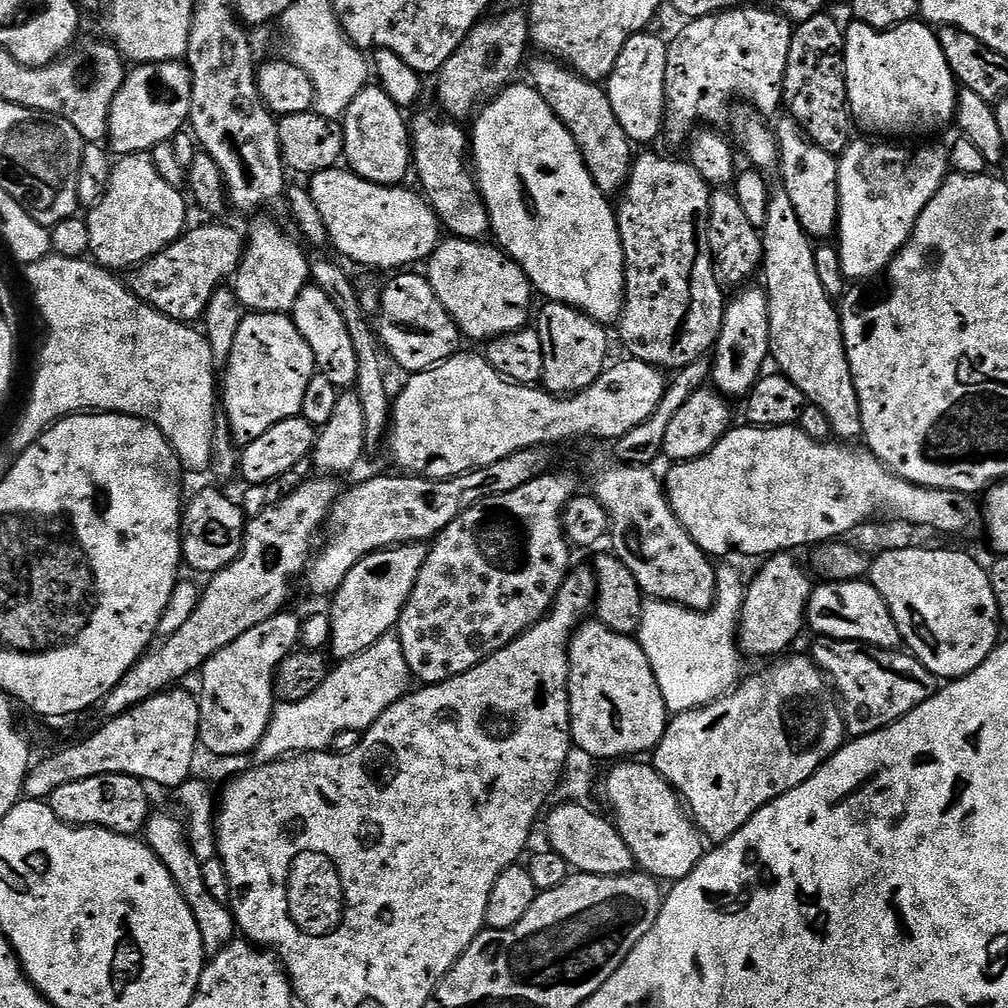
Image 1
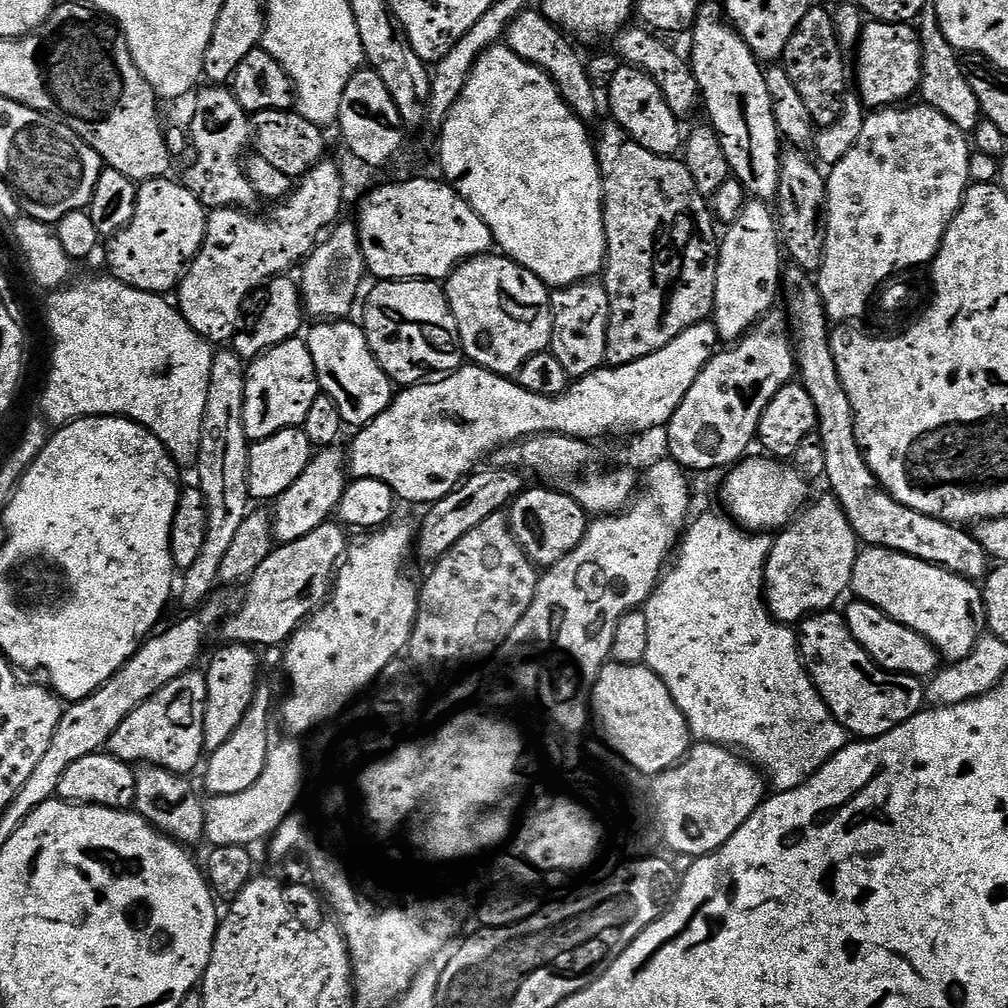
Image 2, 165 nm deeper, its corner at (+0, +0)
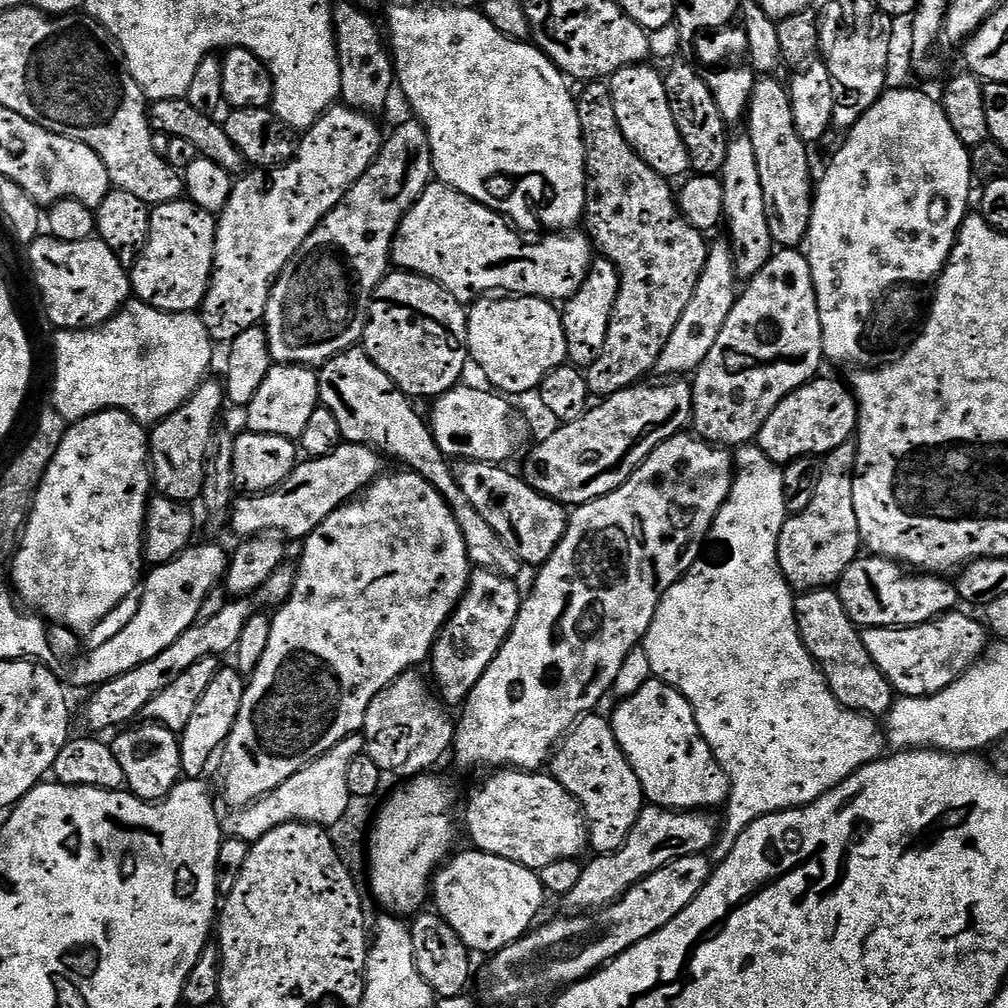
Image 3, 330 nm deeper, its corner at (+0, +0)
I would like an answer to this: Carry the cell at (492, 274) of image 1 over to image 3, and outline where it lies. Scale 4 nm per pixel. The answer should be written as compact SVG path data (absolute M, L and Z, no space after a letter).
M504 294L499 298L477 298L471 301L467 314L468 355L471 363L477 364L484 371L485 378L489 380L487 383L497 393L507 394L512 398L524 396L527 392L535 393L546 374L550 374L550 370L561 368L568 360L564 318L561 309L551 300L511 294Z

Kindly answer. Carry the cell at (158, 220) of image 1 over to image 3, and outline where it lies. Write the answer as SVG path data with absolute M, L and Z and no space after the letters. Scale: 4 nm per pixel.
M187 198L151 209L148 240L130 264L135 299L163 312L196 312L212 277L217 217Z

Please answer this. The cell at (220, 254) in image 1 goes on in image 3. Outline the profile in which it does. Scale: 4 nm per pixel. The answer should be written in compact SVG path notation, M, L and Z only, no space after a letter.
M333 106L299 137L296 153L291 160L276 168L245 171L233 183L230 198L218 213L212 277L206 298L198 309L198 315L213 341L230 342L238 338L242 330L250 330L263 321L272 285L282 274L290 258L294 258L302 242L306 242L306 238L324 221L324 215L338 206L340 199L352 189L358 178L362 178L370 162L374 162L374 158L380 153L382 132L380 136L380 128L372 120L375 119L371 115L357 112L355 108Z

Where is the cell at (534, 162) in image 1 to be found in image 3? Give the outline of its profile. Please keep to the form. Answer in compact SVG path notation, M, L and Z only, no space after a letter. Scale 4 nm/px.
M392 4L388 8L386 36L390 41L390 55L394 65L394 80L398 85L398 92L408 99L408 104L412 107L411 115L423 124L426 134L430 138L432 171L439 183L449 184L451 188L466 194L479 204L493 208L501 216L510 217L511 223L520 230L524 230L524 227L527 226L528 215L531 212L533 218L542 227L548 228L544 230L552 234L575 229L583 221L584 207L588 197L588 175L584 165L582 126L578 122L578 110L576 109L577 97L574 92L572 96L571 90L568 89L569 81L566 76L556 68L546 53L540 51L532 42L511 40L484 17L483 11L477 10L475 7L449 6L447 8L444 4Z

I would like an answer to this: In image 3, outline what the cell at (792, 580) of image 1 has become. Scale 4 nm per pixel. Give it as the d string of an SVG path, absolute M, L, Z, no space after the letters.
M855 443L838 446L823 457L823 462L814 502L806 510L789 515L778 538L778 566L790 587L800 592L833 587L862 552L858 514L854 514Z

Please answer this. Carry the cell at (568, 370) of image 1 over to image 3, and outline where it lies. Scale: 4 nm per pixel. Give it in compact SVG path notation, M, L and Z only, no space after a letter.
M603 258L593 259L582 286L578 286L578 290L563 305L562 315L566 330L568 360L573 365L593 364L598 354L602 354L602 346L606 346L606 330L610 326L614 302L618 298L619 285L620 275L614 262Z

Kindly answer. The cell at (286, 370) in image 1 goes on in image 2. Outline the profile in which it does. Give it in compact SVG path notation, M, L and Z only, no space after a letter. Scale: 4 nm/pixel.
M303 339L287 340L262 355L247 365L246 398L244 399L244 429L249 441L265 440L270 434L278 434L283 428L299 428L304 423L306 413L310 406L314 406L314 398L321 395L320 383L314 370L314 358L310 358L310 350Z

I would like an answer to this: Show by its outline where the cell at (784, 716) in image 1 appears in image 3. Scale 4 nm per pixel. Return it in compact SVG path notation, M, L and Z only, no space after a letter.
M645 806L618 852L593 855L593 860L583 865L578 886L562 897L562 904L568 907L565 909L584 914L589 910L606 908L626 895L634 885L654 874L654 870L683 856L707 853L715 845L718 835L718 820L712 816L715 815L704 810L677 812L671 808Z

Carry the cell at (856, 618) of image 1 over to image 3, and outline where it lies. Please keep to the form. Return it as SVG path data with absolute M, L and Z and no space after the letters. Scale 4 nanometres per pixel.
M953 610L938 622L902 628L865 628L864 645L878 670L901 697L932 696L954 682L984 655L990 644L985 625L961 610Z

